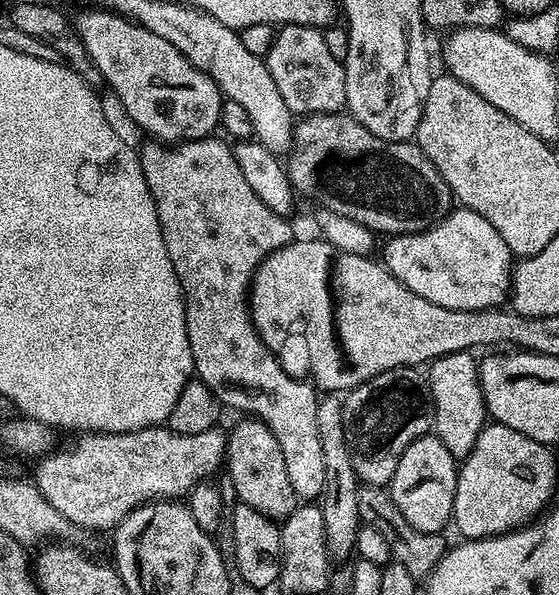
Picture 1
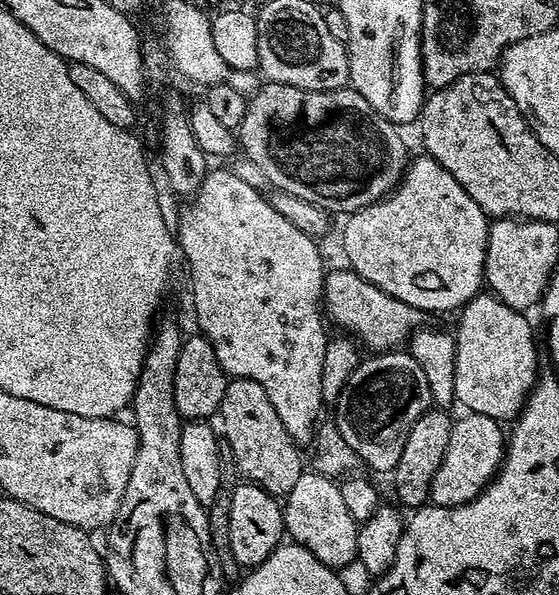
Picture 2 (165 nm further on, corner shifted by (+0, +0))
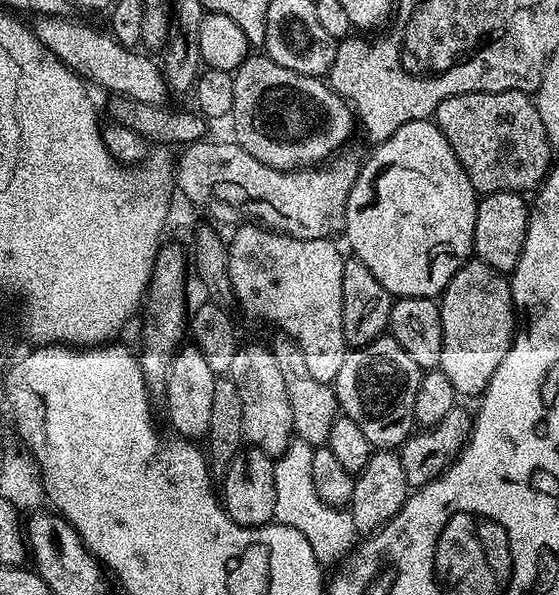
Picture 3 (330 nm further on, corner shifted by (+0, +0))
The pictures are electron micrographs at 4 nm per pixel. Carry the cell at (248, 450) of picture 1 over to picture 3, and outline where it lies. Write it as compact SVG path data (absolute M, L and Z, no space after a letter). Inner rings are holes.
M260 344L237 347L234 362L230 362L226 376L236 387L236 396L241 400L243 439L267 456L281 456L292 443L294 433L290 418L290 398L286 398L286 378L282 378L271 347L264 345L263 348Z

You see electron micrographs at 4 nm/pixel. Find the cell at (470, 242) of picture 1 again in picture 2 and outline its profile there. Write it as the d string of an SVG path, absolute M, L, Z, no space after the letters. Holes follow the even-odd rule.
M420 154L409 163L395 192L374 204L351 213L344 224L344 256L347 267L363 280L378 286L386 294L418 308L425 314L459 310L480 295L485 287L484 251L488 241L489 217L458 186L454 174L442 167L433 156Z

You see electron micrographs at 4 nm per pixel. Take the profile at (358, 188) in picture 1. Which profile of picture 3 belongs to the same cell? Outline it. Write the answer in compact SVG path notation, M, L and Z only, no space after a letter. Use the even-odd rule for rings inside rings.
M250 54L242 62L242 66L238 66L232 73L232 81L234 106L230 123L236 131L234 140L246 150L246 154L254 154L258 162L283 172L291 172L298 168L319 165L347 145L344 143L352 132L352 124L354 128L353 109L323 79L286 70L286 66L278 66L278 62L274 62L269 56Z

